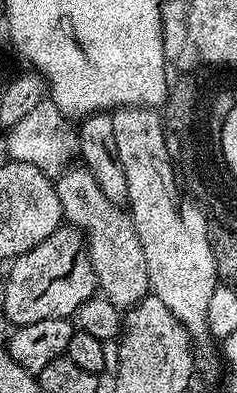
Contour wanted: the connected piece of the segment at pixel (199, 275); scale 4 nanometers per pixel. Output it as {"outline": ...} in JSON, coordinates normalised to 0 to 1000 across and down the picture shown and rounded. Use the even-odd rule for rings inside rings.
{"outline":[[[515,270],[481,277],[473,295],[494,405],[502,417],[519,417],[519,448],[536,448],[536,532],[561,552],[586,621],[603,621],[603,654],[620,662],[620,702],[641,756],[688,763],[688,774],[722,784],[738,814],[764,819],[764,832],[797,847],[802,860],[878,863],[873,774],[890,766],[890,743],[907,743],[924,725],[916,664],[882,618],[882,565],[865,557],[848,527],[772,481],[738,440],[734,405],[722,399],[722,384],[696,372],[696,316],[684,293],[624,270]]]}

